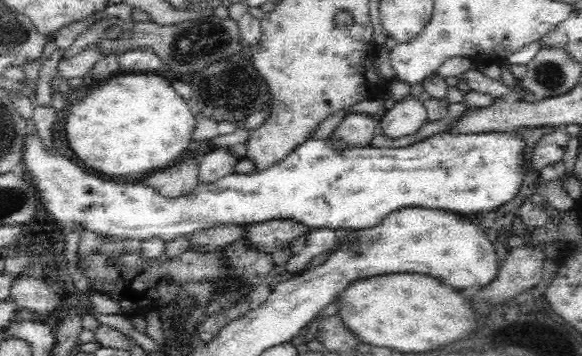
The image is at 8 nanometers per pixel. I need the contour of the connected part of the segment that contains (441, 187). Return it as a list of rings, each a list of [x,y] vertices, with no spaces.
[[[481,132],[480,134],[451,135],[433,134],[414,144],[400,148],[352,147],[345,150],[333,150],[328,138],[311,138],[294,148],[285,159],[278,161],[262,172],[254,174],[229,174],[212,184],[197,184],[189,196],[177,199],[164,199],[159,192],[141,183],[119,185],[113,181],[101,181],[95,175],[85,173],[75,163],[67,161],[62,154],[55,155],[45,150],[39,137],[27,137],[22,149],[23,171],[33,179],[34,186],[41,196],[45,211],[61,225],[62,228],[77,231],[93,231],[97,235],[109,237],[127,237],[127,240],[161,237],[171,241],[177,235],[189,237],[197,229],[207,229],[227,223],[264,223],[275,219],[289,219],[301,223],[307,230],[331,228],[341,235],[354,233],[355,229],[365,230],[376,227],[395,211],[403,207],[423,207],[454,212],[485,213],[496,211],[508,204],[517,195],[527,169],[527,146],[519,133]]]

